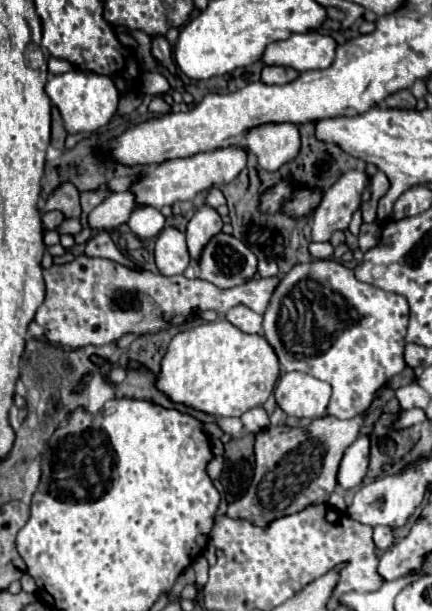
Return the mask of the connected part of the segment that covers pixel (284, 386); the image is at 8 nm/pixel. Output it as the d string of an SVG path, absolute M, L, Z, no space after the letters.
M281 362L280 367L281 376L275 388L277 406L288 416L297 418L315 418L325 414L331 386L299 370L287 372Z

